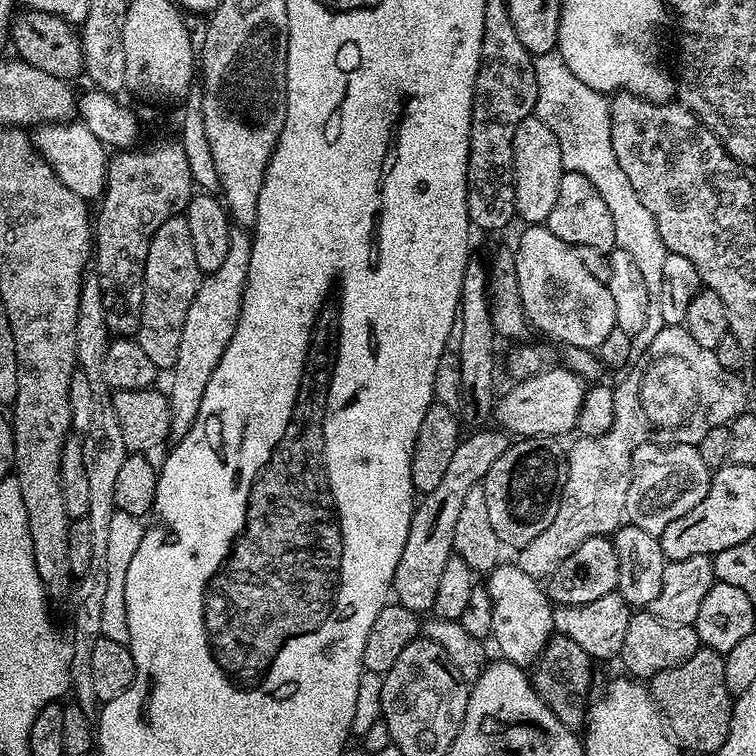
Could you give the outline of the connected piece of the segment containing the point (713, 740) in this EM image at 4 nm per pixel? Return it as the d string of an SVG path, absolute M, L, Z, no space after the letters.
M701 646L682 666L662 670L650 681L652 701L664 717L664 723L677 745L692 752L715 754L730 734L734 693L726 686L724 656Z

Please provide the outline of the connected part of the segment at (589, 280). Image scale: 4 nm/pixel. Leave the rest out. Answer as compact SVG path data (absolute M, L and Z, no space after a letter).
M534 224L523 230L520 241L514 244L514 251L518 290L529 325L544 335L541 337L557 345L599 349L606 334L617 327L614 298L610 298L607 284L598 282L598 278L582 266L575 247L562 242L547 226Z

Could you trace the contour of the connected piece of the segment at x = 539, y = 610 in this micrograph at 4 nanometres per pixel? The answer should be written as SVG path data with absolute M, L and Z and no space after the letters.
M507 562L499 563L492 571L487 573L486 587L488 597L492 603L492 613L494 622L492 623L491 639L496 640L496 648L501 657L509 660L511 664L516 664L519 668L527 669L535 665L536 657L542 654L542 650L548 645L548 639L554 635L552 626L552 609L554 607L551 600L548 599L548 593L545 585L539 580L535 580L526 570L520 568L519 563Z

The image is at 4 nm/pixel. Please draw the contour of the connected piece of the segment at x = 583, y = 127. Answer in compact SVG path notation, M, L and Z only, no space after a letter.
M559 51L547 52L535 57L534 78L538 78L538 98L534 115L542 122L546 122L546 126L550 126L550 130L554 130L554 138L558 138L558 146L562 150L562 166L565 172L583 174L585 178L590 178L590 182L594 182L598 194L602 194L603 200L606 201L606 207L610 209L610 214L614 217L616 247L626 250L626 254L630 254L630 258L634 258L634 263L638 265L638 271L642 273L642 279L646 281L646 290L648 291L646 323L642 326L642 330L638 330L638 334L632 338L633 353L639 354L646 350L646 346L650 346L650 342L654 342L654 338L658 338L658 334L666 326L662 318L660 295L662 294L662 269L669 254L668 247L664 245L658 234L654 214L650 214L650 210L646 210L646 206L642 206L642 198L638 198L638 194L634 194L634 186L630 186L630 178L626 178L622 166L618 166L618 158L614 158L614 146L610 140L612 110L609 97L603 92L586 86L586 82L582 82L582 78L578 78L578 74L574 74L574 70L570 70L570 66L566 66Z

